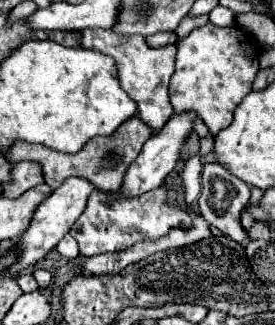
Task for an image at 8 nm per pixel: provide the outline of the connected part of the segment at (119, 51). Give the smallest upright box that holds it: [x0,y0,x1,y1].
[80,29,174,131]

